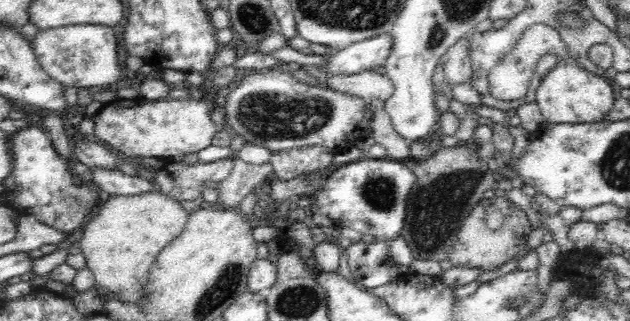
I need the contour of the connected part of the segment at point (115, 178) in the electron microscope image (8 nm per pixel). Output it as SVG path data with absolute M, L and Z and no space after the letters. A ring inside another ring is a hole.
M90 168L91 182L97 186L101 192L117 196L135 196L146 192L151 192L153 188L152 180L146 176L129 176L119 170L110 171L105 168Z

